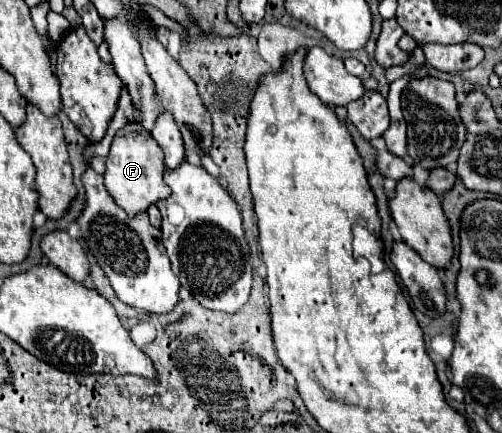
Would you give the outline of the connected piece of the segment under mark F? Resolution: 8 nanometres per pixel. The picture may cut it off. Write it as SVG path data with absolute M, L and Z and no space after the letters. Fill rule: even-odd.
M133 121L121 127L113 137L105 163L105 187L119 207L123 207L129 215L135 215L139 211L147 211L151 203L169 197L171 189L163 181L163 169L165 163L159 145L153 141L149 131L143 129L141 123Z

